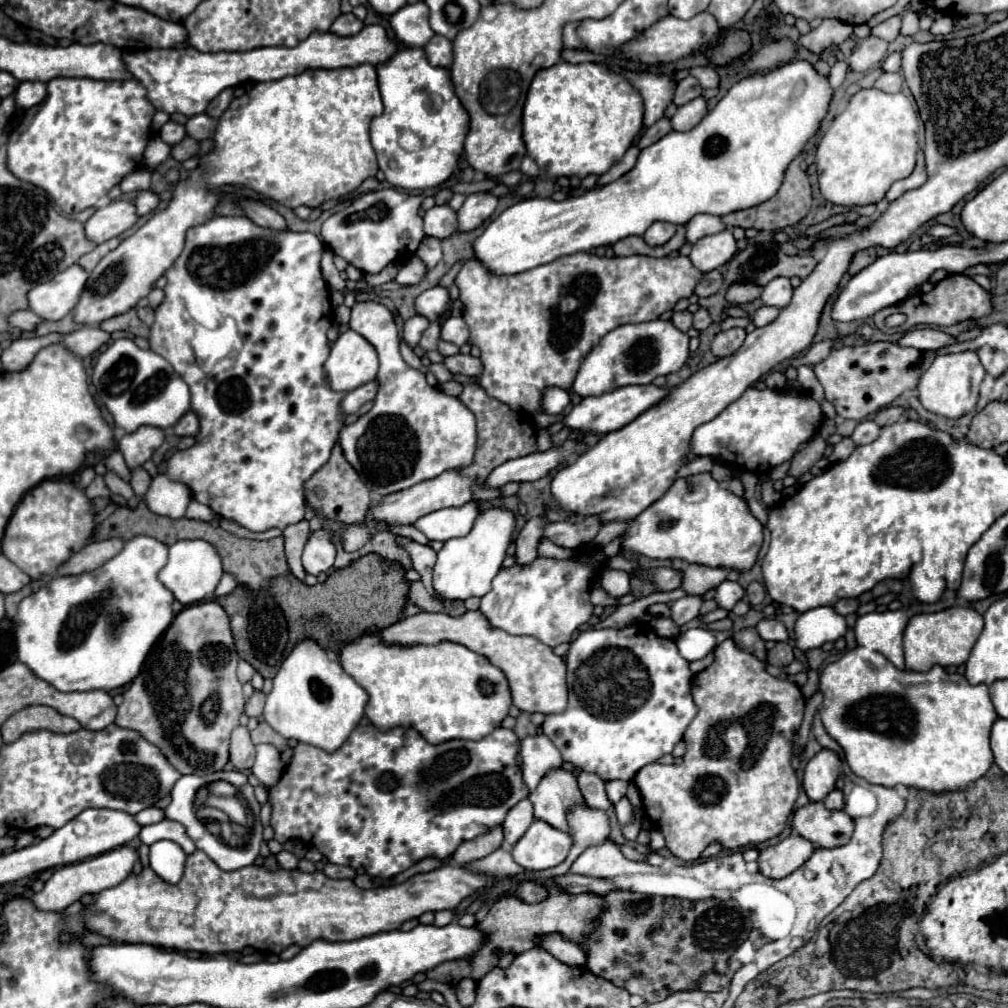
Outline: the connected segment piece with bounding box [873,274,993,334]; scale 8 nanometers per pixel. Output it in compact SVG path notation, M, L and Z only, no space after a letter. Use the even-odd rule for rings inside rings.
M949 274L941 282L937 282L931 292L927 292L927 294L919 292L915 296L909 296L909 298L901 300L899 304L893 304L889 308L883 308L881 312L877 312L873 316L873 322L885 334L895 334L895 332L905 334L905 332L909 332L915 326L953 326L953 324L963 322L963 320L977 320L977 318L989 316L991 312L993 312L991 292L987 292L985 288L981 288L971 276L965 276L965 274ZM895 312L907 314L907 322L903 326L897 326L897 328L887 328L883 320L889 314L895 314Z

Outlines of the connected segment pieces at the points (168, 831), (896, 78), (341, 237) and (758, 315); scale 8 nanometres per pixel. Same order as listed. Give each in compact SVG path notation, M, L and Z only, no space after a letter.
M161 820L157 824L151 824L151 826L145 826L139 834L141 842L143 844L155 844L159 840L171 840L175 844L179 844L183 848L185 854L193 854L195 852L195 844L193 840L187 836L185 832L185 826L179 824L179 822L173 822L173 820Z
M883 72L883 74L877 78L875 88L883 90L883 92L901 92L901 84L903 84L903 76L901 76L901 74Z
M395 188L361 194L345 210L331 214L323 222L321 236L325 244L349 264L363 270L365 274L375 274L389 262L407 254L415 254L419 242L425 238L423 220L419 216L421 200L421 196L403 194Z
M761 306L761 308L755 312L755 316L753 316L753 324L755 324L757 328L767 326L769 322L773 322L773 320L777 318L777 314L779 314L779 308L775 308L775 306Z

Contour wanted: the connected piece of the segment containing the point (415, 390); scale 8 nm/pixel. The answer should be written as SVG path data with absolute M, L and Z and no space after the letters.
M357 302L351 308L349 328L367 338L379 354L379 392L373 408L339 432L343 456L357 470L365 486L387 496L435 478L445 470L471 464L477 442L475 416L459 398L431 388L423 372L405 364L399 352L401 340L397 326L387 306L379 302Z

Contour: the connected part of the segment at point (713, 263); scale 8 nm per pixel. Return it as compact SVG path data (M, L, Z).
M725 230L725 232L719 232L719 234L699 238L693 244L689 258L691 258L691 262L697 270L711 272L711 270L723 266L725 262L729 262L735 252L737 252L735 238L729 230Z

